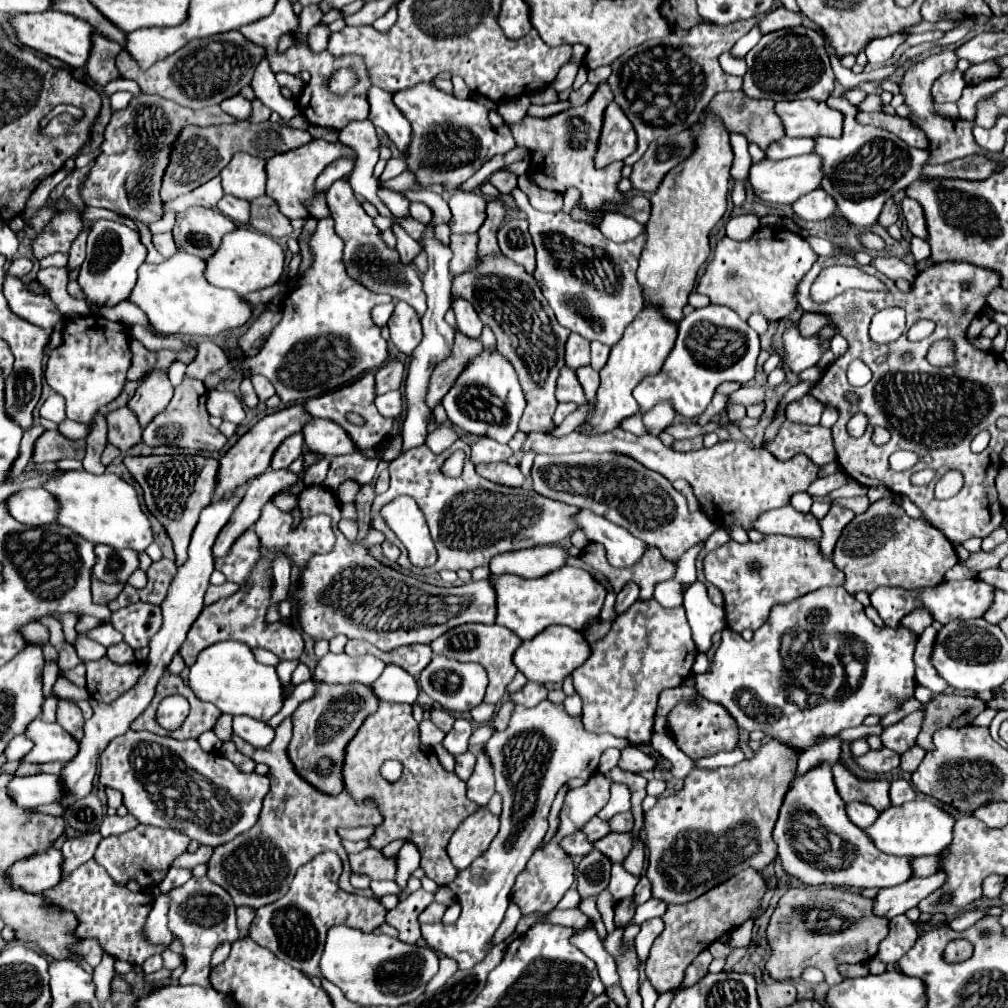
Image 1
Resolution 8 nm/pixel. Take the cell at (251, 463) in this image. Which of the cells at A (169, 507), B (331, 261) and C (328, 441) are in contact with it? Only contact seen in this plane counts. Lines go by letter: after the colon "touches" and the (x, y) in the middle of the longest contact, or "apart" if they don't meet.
A: touches (217, 480)
B: touches (294, 402)
C: touches (306, 424)

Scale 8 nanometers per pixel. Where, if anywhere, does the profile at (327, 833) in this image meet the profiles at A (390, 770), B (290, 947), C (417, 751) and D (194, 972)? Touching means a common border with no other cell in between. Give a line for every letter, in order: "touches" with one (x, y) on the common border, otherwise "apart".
A: apart
B: touches (337, 880)
C: touches (367, 798)
D: touches (223, 889)

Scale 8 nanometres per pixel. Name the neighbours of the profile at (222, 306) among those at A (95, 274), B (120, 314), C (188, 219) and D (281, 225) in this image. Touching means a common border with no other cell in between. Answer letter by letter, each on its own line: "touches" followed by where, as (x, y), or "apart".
A: touches (136, 280)
B: touches (141, 309)
C: touches (192, 255)
D: apart

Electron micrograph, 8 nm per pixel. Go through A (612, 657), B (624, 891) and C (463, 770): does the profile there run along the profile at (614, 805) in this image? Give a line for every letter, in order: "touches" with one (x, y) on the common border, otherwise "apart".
A: apart
B: apart
C: apart

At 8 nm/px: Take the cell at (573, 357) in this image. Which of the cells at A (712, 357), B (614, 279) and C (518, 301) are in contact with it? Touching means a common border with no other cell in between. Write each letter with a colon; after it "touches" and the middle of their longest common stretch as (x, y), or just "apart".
A: apart
B: touches (581, 335)
C: touches (564, 348)

